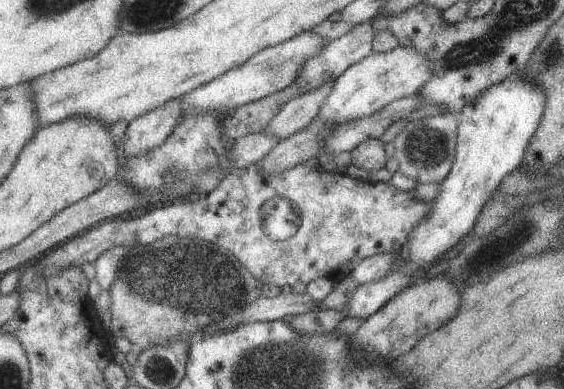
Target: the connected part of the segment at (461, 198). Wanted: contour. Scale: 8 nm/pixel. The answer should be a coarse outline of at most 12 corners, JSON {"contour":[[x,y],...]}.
{"contour":[[516,71],[457,114],[455,155],[397,269],[357,286],[368,318],[471,230],[522,164],[543,90]]}

